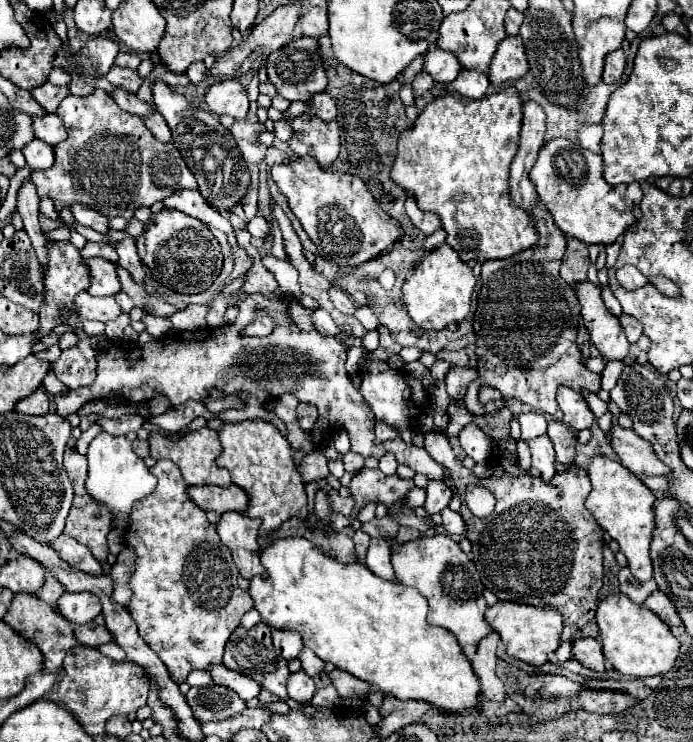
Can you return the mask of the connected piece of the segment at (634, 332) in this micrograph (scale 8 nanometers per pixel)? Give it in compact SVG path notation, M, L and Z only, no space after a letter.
M622 314L618 320L620 320L622 330L624 330L624 334L626 334L626 338L628 338L630 342L636 342L636 340L642 336L642 328L640 328L640 322L638 322L636 318Z

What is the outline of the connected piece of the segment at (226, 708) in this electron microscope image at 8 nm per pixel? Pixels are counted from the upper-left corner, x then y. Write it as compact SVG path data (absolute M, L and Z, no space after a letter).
M210 684L210 686L192 686L186 694L186 702L194 712L198 724L206 722L220 722L240 714L246 708L246 702L236 696L236 692Z

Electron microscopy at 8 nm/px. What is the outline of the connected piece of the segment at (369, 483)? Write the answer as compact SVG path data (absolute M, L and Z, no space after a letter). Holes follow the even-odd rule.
M362 468L350 482L350 494L354 500L354 510L348 516L348 526L360 514L360 510L366 504L376 502L376 504L384 504L390 508L398 500L404 500L412 488L414 488L412 480L402 480L398 476L386 476L378 468L376 470ZM394 492L396 492L396 496L390 496Z

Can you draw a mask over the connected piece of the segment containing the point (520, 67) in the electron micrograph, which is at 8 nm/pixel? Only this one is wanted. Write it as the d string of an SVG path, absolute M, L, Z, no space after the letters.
M506 36L498 44L498 52L490 64L490 82L504 84L508 80L518 80L528 72L528 60L524 54L524 44L520 36Z

